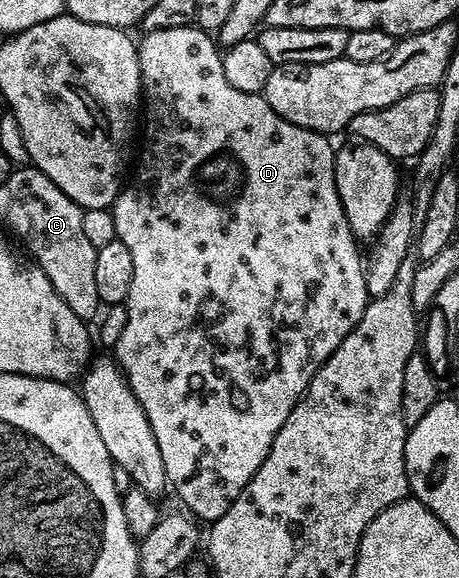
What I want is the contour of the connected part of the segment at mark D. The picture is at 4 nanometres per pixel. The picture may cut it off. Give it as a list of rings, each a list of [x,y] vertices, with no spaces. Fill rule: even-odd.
[[[195,24],[150,30],[142,37],[138,41],[138,63],[144,154],[136,165],[132,182],[121,188],[115,203],[110,206],[116,240],[126,243],[134,263],[134,280],[130,282],[130,295],[126,302],[126,327],[122,335],[118,335],[114,360],[124,373],[130,391],[134,391],[134,399],[142,403],[142,411],[162,451],[171,492],[180,496],[181,503],[185,505],[181,506],[193,518],[211,523],[230,511],[230,503],[238,499],[246,483],[250,483],[258,467],[262,467],[278,431],[282,431],[282,423],[286,423],[290,411],[294,411],[322,363],[334,355],[338,343],[342,343],[358,319],[362,319],[370,300],[364,278],[366,265],[362,257],[360,261],[361,246],[350,231],[350,223],[346,223],[342,199],[338,199],[336,149],[328,142],[331,140],[313,129],[291,125],[276,114],[263,95],[230,87],[221,46],[213,38],[212,42],[208,38],[211,36]]]

